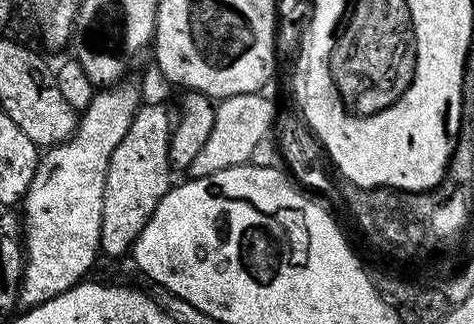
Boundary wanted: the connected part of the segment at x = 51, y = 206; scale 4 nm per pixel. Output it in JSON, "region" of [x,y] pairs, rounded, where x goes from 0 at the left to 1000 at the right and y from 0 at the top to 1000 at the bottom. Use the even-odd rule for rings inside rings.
{"region":[[[274,253],[215,269],[198,281],[192,315],[169,349],[162,398],[131,444],[101,460],[80,491],[74,549],[49,620],[49,750],[53,756],[53,830],[44,861],[42,935],[53,944],[114,926],[124,907],[150,895],[181,861],[179,836],[203,809],[213,778],[213,688],[217,685],[217,586],[226,562],[226,512],[243,451],[268,414],[268,389],[285,364],[302,299]]]}

